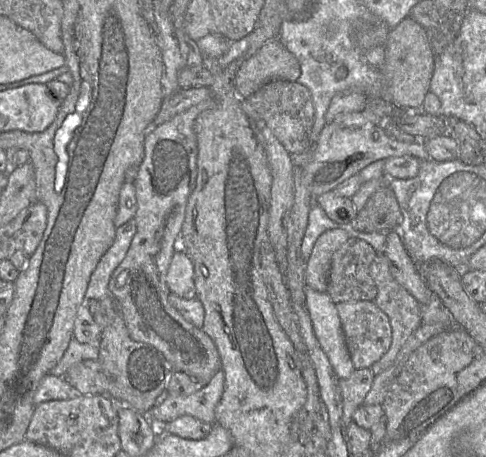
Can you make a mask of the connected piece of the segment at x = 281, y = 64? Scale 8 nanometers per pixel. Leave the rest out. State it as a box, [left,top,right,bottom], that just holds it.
[234,38,301,99]

